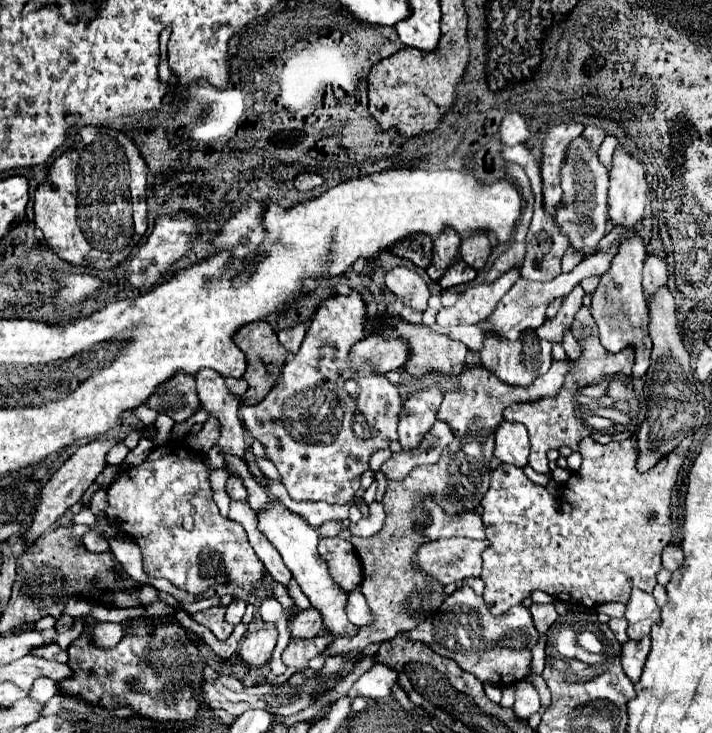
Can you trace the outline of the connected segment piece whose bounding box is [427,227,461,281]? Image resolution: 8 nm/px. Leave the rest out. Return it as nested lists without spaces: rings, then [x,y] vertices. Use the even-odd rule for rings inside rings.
[[[451,227],[443,229],[439,237],[433,239],[433,261],[427,269],[427,275],[433,281],[439,281],[439,275],[443,275],[443,271],[455,261],[459,253],[459,243],[461,243],[461,237]]]

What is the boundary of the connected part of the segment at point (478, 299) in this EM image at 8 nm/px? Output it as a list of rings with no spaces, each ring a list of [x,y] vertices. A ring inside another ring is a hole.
[[[505,271],[495,283],[478,284],[469,287],[459,295],[453,307],[441,307],[437,313],[437,325],[453,323],[481,323],[485,321],[513,285],[513,271]]]

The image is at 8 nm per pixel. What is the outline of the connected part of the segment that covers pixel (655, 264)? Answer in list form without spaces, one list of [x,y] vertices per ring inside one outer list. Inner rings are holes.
[[[647,255],[643,267],[643,289],[647,295],[667,283],[667,263],[659,255]]]

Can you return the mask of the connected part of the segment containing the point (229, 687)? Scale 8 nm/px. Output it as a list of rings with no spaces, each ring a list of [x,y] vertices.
[[[341,655],[327,657],[327,661],[325,661],[325,665],[323,665],[321,671],[311,671],[311,669],[297,671],[285,683],[265,685],[265,687],[259,687],[259,685],[247,687],[237,677],[233,677],[233,675],[221,675],[215,669],[207,667],[207,671],[205,671],[205,683],[203,683],[205,695],[201,699],[203,699],[203,705],[213,707],[213,709],[223,709],[223,711],[231,713],[233,717],[239,717],[247,709],[265,709],[265,711],[271,711],[273,715],[281,715],[281,717],[295,715],[295,713],[303,711],[305,707],[309,707],[319,693],[323,695],[327,691],[331,691],[341,679],[345,679],[353,671],[353,667],[359,665],[359,661],[361,661],[361,657],[357,657],[357,659],[345,659]]]

